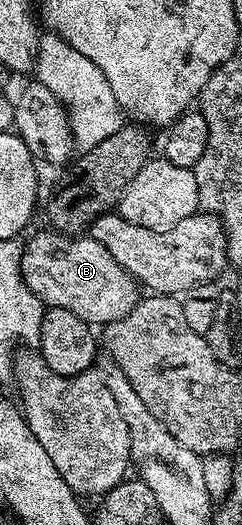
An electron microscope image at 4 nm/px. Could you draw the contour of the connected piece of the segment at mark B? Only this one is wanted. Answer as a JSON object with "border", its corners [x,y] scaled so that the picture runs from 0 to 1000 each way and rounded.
{"border":[[[182,434],[165,446],[132,450],[95,469],[95,491],[79,499],[95,512],[95,531],[116,549],[178,573],[182,585],[269,587],[269,594],[302,594],[302,602],[335,602],[335,610],[372,613],[380,623],[426,625],[450,613],[500,610],[574,575],[583,545],[558,528],[467,488],[434,465],[401,465],[372,450],[298,450],[248,446],[207,434]]]}

